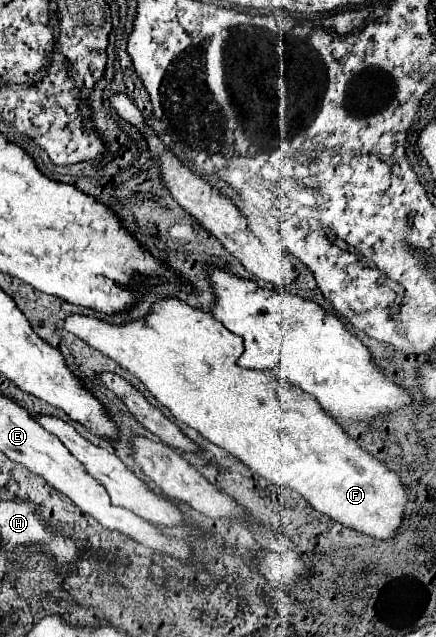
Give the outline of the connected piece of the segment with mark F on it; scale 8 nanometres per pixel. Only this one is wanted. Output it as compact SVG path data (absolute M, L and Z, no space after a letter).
M169 296L153 302L151 312L139 320L111 324L93 316L69 314L63 320L63 328L87 342L91 348L115 360L135 378L139 378L145 388L173 412L177 420L185 422L203 438L239 458L255 474L263 476L275 486L291 486L291 490L299 492L311 506L315 506L317 512L327 514L343 526L355 528L379 540L393 538L397 534L403 506L409 498L409 492L403 488L399 476L387 470L365 450L361 450L361 446L325 414L325 410L311 394L285 380L275 378L271 370L241 368L237 364L239 356L243 354L241 336L229 332L213 316L205 314L203 310L191 308L175 296Z

